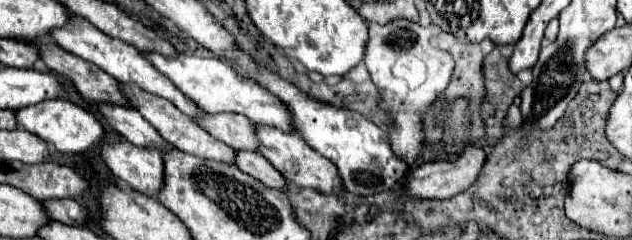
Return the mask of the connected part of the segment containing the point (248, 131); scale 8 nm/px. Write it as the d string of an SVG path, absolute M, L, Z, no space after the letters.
M206 115L206 119L198 119L198 125L236 151L258 151L260 141L256 135L256 127L254 127L254 123L250 123L250 119L246 119L242 115Z

